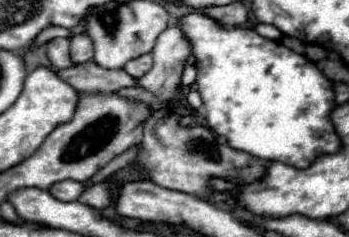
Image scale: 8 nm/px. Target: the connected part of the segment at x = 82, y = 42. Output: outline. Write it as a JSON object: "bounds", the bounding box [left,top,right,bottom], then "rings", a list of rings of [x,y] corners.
{"bounds":[70,34,92,64],"rings":[[[84,34],[72,36],[72,40],[70,40],[70,52],[72,52],[74,64],[90,60],[92,58],[92,40],[88,40],[88,36],[84,36]]]}

